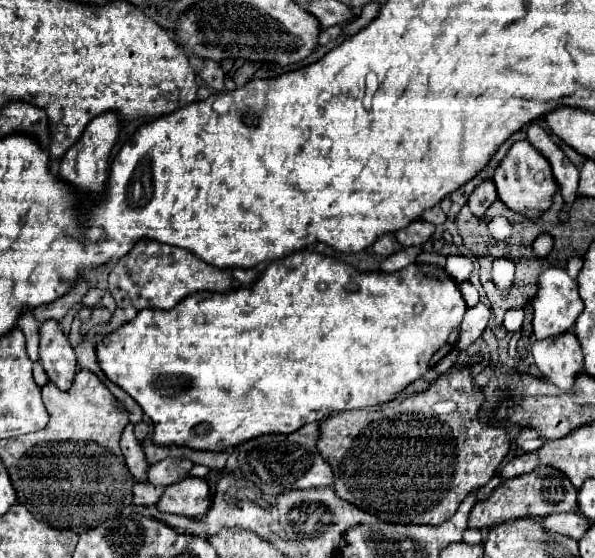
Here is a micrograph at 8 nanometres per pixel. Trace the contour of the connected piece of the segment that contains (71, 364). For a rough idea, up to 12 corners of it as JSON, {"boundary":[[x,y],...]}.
{"boundary":[[58,321],[40,325],[40,361],[50,383],[70,389],[76,355]]}

